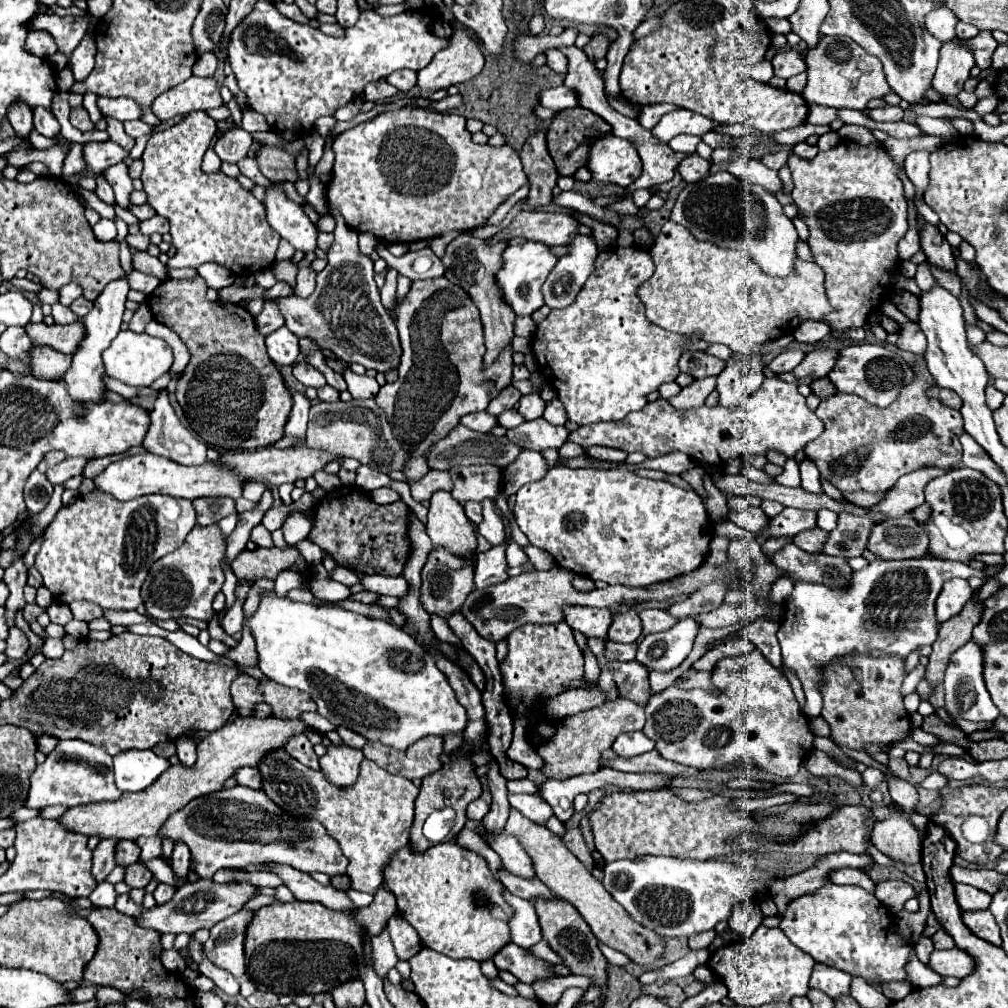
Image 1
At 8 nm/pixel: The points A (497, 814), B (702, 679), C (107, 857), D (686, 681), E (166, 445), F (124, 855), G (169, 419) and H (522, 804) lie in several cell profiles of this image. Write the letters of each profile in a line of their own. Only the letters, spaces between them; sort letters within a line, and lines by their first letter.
A
B D
C
E G
F
H

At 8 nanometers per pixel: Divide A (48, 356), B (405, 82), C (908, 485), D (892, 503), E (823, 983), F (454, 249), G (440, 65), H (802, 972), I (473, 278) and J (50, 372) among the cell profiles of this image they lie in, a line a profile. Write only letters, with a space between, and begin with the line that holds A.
A J
B
C D
E
F I
G
H

